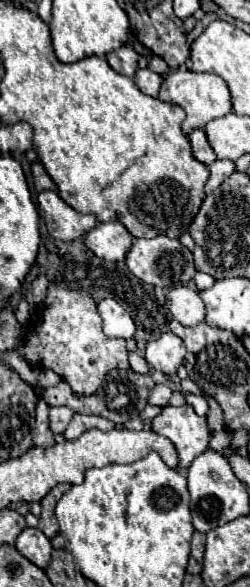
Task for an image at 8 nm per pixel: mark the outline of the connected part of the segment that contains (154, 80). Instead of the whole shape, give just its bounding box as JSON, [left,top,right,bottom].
[133,68,163,96]

